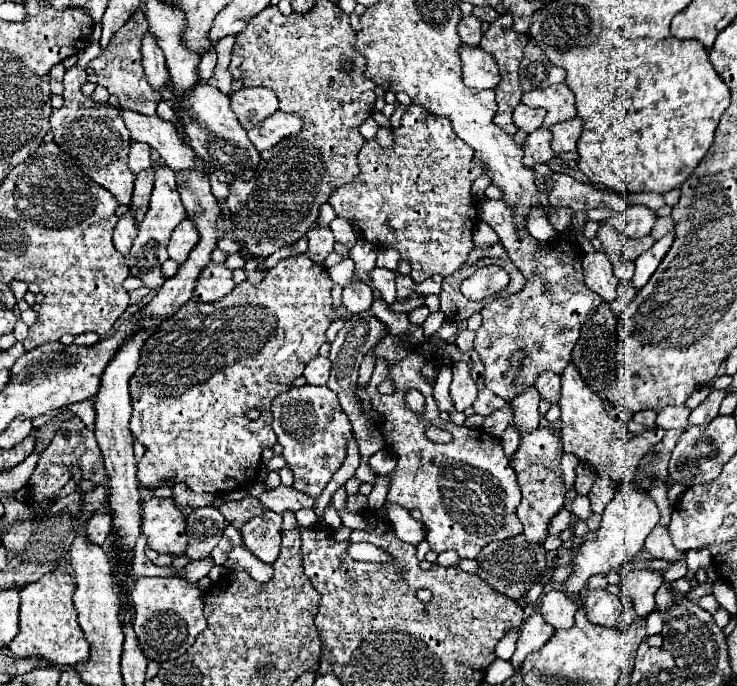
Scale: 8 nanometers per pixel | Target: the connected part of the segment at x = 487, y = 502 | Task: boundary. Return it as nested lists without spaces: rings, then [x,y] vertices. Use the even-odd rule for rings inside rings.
[[[412,349],[410,355],[398,363],[378,359],[368,385],[368,397],[380,415],[380,433],[398,457],[386,501],[400,503],[406,509],[418,509],[422,513],[426,541],[432,551],[442,553],[454,549],[462,559],[476,559],[488,543],[522,533],[522,523],[516,517],[520,503],[516,475],[498,437],[486,433],[484,429],[458,427],[452,421],[442,421],[438,417],[438,407],[432,397],[434,383],[420,375],[424,363],[426,359],[422,359],[416,349]],[[384,379],[392,379],[396,383],[396,393],[382,395],[378,391],[378,385]],[[410,389],[418,389],[426,397],[424,415],[406,407],[406,393]],[[426,427],[450,431],[452,441],[442,445],[430,441],[424,433]]]

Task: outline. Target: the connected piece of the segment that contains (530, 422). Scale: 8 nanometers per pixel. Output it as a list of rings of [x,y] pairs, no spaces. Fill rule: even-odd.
[[[526,389],[522,395],[518,395],[514,401],[510,401],[510,405],[514,407],[514,425],[520,427],[522,435],[526,435],[538,427],[538,423],[540,423],[538,403],[540,403],[540,395],[536,389]]]

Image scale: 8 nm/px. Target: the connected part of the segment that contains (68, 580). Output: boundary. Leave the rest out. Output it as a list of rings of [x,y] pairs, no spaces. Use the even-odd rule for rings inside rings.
[[[52,571],[20,591],[20,631],[10,643],[14,657],[38,657],[54,665],[76,665],[90,657],[88,641],[72,605],[74,587],[76,583],[70,575]]]

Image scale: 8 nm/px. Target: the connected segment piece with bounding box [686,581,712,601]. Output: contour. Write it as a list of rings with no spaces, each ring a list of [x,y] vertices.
[[[706,581],[706,583],[696,585],[696,587],[686,595],[686,599],[696,601],[696,599],[700,599],[700,597],[704,597],[704,595],[710,595],[710,593],[712,593],[712,583],[710,583],[710,581]]]

